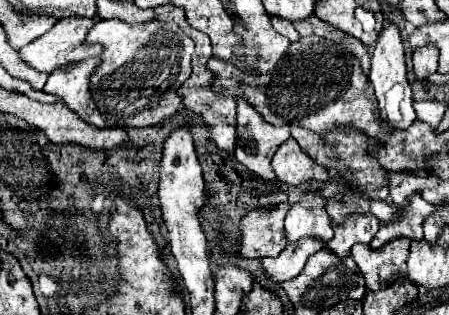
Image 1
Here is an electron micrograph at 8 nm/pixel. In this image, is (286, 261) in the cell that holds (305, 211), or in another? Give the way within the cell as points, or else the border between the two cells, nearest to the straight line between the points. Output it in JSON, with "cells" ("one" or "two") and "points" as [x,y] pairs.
{"cells":"two","points":[[287,244],[297,243],[301,238],[304,237],[311,237],[323,242],[325,246]]}

